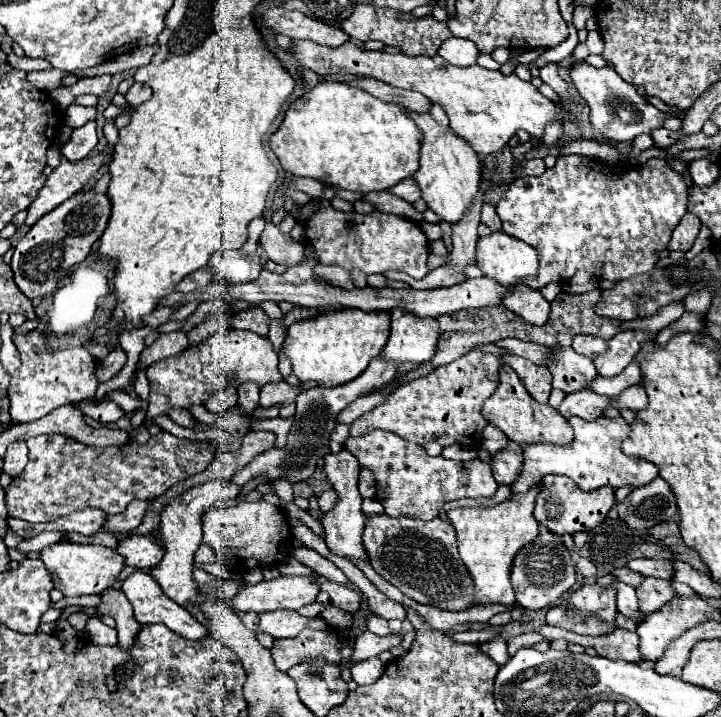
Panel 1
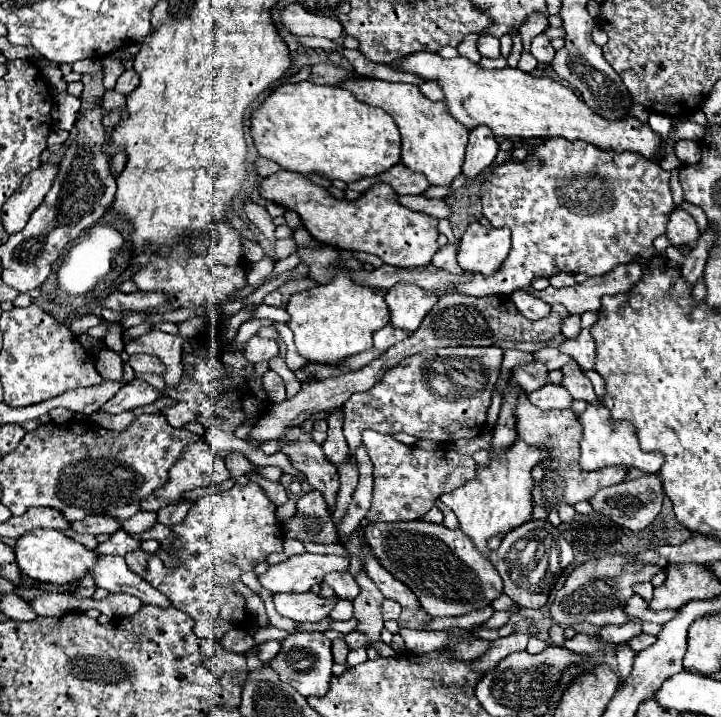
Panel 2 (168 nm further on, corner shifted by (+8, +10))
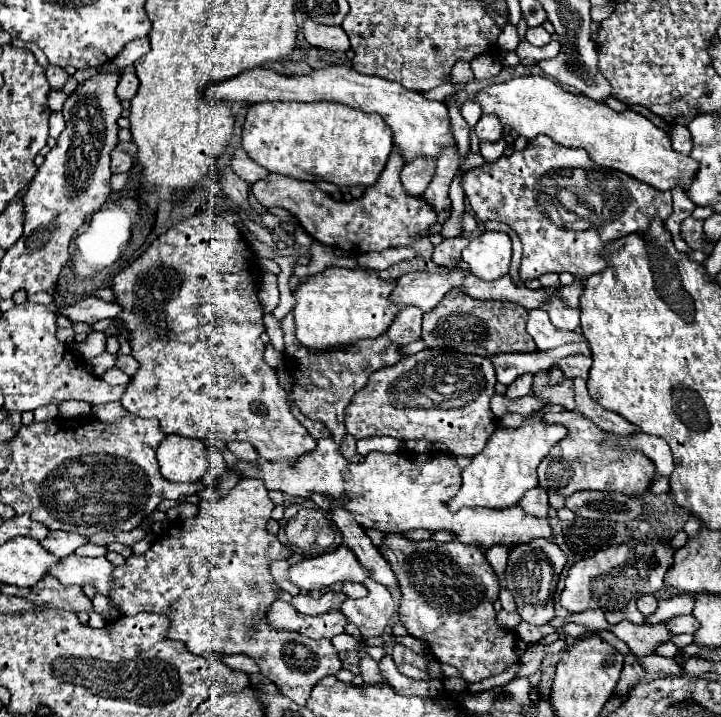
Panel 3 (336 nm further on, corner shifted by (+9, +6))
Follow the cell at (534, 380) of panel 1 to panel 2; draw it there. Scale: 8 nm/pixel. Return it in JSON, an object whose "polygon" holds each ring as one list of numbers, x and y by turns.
{"polygon":[[534,361,530,365,516,367,512,373,512,379,518,381,526,393,532,393,532,391,540,389,542,385,548,385,548,369,544,363]]}

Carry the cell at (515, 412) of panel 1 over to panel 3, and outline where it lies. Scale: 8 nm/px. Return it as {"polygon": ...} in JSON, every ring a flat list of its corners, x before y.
{"polygon":[[575,411,563,413,545,413,543,423,563,425,567,429,567,437,561,439,549,455,539,463,539,487,547,493,559,493,569,497,573,493,595,489,595,491,617,491,629,495,641,495,647,491,649,481,655,477,653,463,641,453,629,453,629,457,621,457,621,453,597,453,597,441,601,441,601,429,593,425,587,417]]}

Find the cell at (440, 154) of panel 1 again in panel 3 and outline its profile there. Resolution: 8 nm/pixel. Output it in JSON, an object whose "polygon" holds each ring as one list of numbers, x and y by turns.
{"polygon":[[329,65,323,69,315,69,311,75,303,77,285,77,275,73,273,69,251,69,233,77,229,81,211,85,207,97,213,101,335,101,349,105,353,109,365,113,379,113,385,123,391,127,395,137,395,147,401,151,405,163,411,163,419,157,437,161,441,151,455,145,453,127,449,121,449,113,445,103,429,101,417,91,409,91,395,81,387,81,381,77,361,75,353,67,345,65]]}

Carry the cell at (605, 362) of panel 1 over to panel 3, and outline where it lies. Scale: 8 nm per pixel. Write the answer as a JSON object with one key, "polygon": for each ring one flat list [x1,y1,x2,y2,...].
{"polygon":[[587,341,581,343,569,343,559,345,549,351,533,351,533,353,497,353,491,357,495,369,497,369,497,381,503,385,511,385,517,377,525,373,537,373,541,369,551,369,553,363,557,363,563,357,569,355,585,355,589,357,589,345]]}

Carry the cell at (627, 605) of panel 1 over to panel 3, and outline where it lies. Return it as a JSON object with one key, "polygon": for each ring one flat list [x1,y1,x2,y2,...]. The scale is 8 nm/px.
{"polygon":[[677,615,667,619,665,627,671,633,693,633,697,629,697,619,693,615]]}

